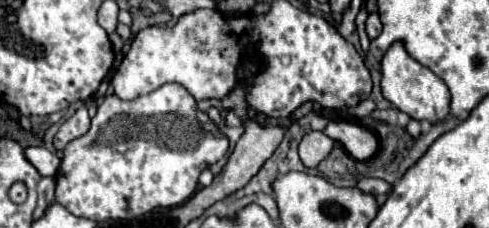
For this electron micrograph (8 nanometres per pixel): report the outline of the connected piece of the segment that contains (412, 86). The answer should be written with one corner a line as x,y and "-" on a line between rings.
393,43
381,61
381,89
383,97
391,101
399,111
411,119
429,121
431,125
441,123
449,115
449,89
447,85
427,67
417,63
401,43

